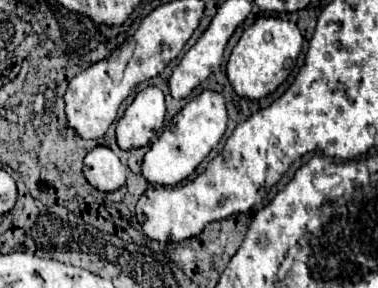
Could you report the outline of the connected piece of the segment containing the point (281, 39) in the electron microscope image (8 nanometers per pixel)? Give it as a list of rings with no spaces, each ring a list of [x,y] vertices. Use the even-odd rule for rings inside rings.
[[[261,16],[249,28],[243,30],[239,42],[235,44],[229,60],[227,60],[227,80],[231,88],[239,96],[247,96],[249,100],[265,98],[275,92],[277,86],[285,82],[289,72],[295,66],[295,60],[301,52],[303,36],[297,24],[277,18],[277,16]]]

